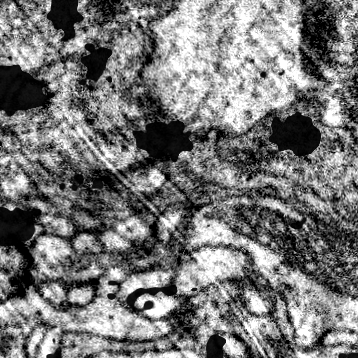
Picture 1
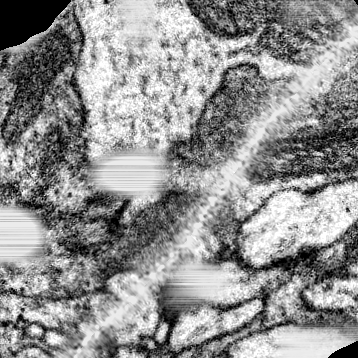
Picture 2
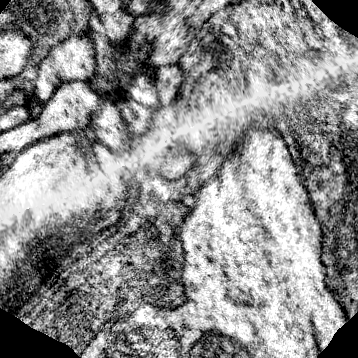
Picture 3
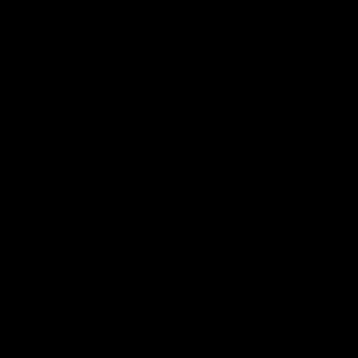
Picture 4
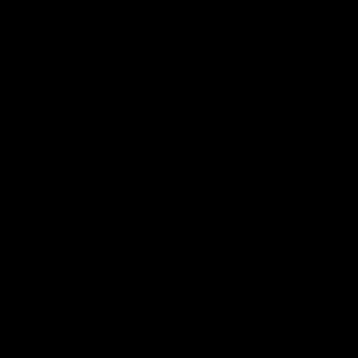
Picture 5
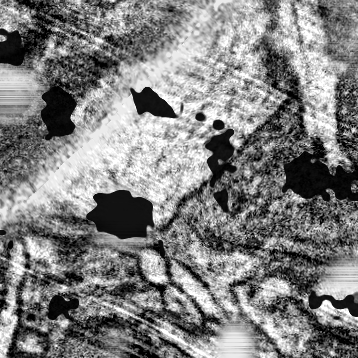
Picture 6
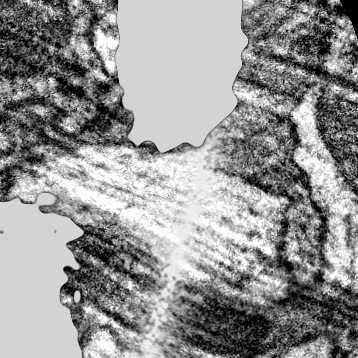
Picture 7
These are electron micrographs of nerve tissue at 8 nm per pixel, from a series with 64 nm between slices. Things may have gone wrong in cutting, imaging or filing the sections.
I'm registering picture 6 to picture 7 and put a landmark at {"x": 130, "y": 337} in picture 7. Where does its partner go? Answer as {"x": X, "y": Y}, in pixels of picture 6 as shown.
{"x": 50, "y": 64}

